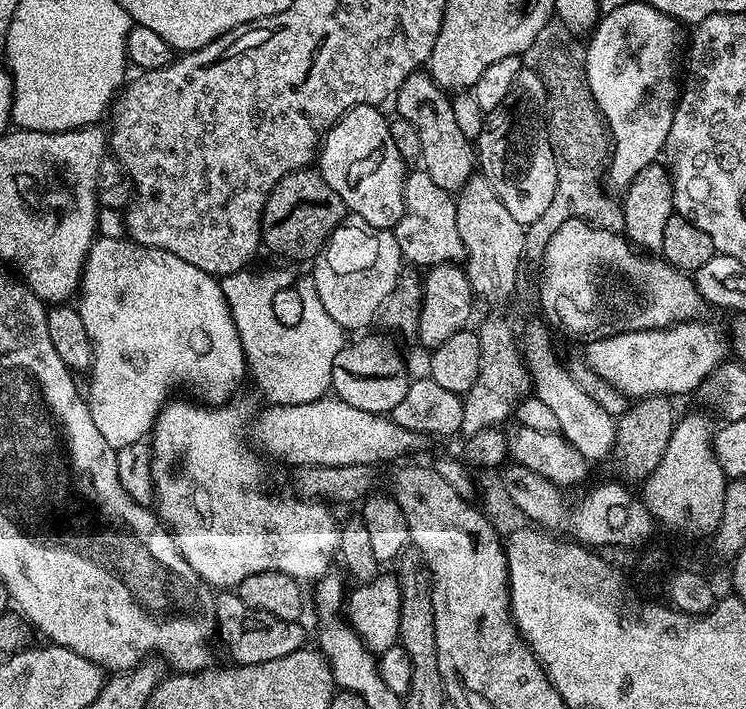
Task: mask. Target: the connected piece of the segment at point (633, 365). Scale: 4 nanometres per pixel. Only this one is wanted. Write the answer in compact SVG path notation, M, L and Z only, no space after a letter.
M697 318L695 320L687 320L684 324L671 324L668 328L651 328L650 330L638 330L637 332L623 332L617 336L607 336L601 340L591 341L591 343L585 347L588 349L584 352L584 360L588 363L588 365L586 365L587 371L594 373L595 376L600 376L607 384L616 387L617 390L627 398L643 398L646 396L666 396L669 398L687 397L689 394L685 392L684 388L687 388L690 394L695 393L697 389L703 385L704 381L725 363L724 355L729 355L730 352L729 341L725 339L725 337L723 340L710 325L703 324L702 321L703 319Z

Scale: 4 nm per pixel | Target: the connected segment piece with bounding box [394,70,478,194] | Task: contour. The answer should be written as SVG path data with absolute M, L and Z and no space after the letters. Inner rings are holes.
M421 70L412 72L406 82L402 82L394 97L395 104L400 111L397 112L399 119L410 122L410 126L418 130L418 139L422 141L420 160L423 171L428 172L437 186L442 186L442 190L459 193L464 183L477 171L478 152L473 141L468 140L466 134L462 134L458 121L454 119L452 96L439 88L427 71Z

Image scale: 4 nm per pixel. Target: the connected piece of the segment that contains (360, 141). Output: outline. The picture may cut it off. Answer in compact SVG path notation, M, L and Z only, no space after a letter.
M359 104L351 108L322 138L318 153L318 171L330 190L334 190L338 198L342 198L345 209L353 217L370 222L370 226L375 228L392 230L404 213L406 165L402 154L398 154L398 149L394 146L394 138L390 138L389 117L383 116L380 111L375 104Z

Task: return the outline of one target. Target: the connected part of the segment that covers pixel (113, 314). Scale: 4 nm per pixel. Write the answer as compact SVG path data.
M103 236L93 240L92 248L88 251L84 272L80 275L78 311L82 314L82 322L86 325L86 334L92 343L92 367L90 369L92 389L86 392L88 409L94 418L94 426L98 426L98 431L102 433L102 438L106 438L106 442L110 442L112 448L119 450L131 444L141 443L151 433L158 414L163 410L164 405L169 403L170 397L173 395L173 393L171 394L172 388L189 388L193 392L191 395L197 401L208 406L223 406L235 397L232 395L239 390L240 383L244 378L246 380L246 367L242 342L238 330L235 329L231 308L223 296L220 280L217 277L198 270L198 266L190 266L190 262L182 262L182 258L178 258L178 254L170 254L161 248L148 248L144 244L137 244L131 238L119 240L116 236Z

